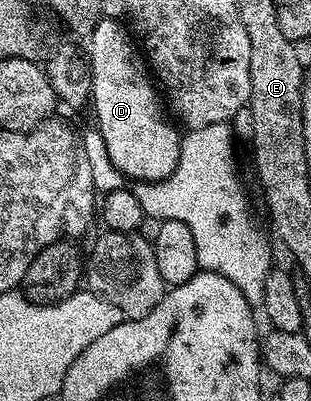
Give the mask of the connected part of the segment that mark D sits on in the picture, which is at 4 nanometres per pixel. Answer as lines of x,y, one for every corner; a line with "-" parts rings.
102,18
87,36
89,90
97,128
110,162
123,175
130,176
133,182
166,180
179,160
182,133
177,132
178,125
167,115
142,49
135,43
130,29
122,24

